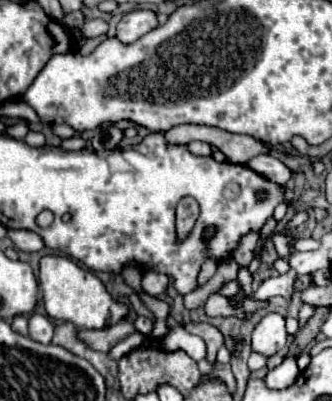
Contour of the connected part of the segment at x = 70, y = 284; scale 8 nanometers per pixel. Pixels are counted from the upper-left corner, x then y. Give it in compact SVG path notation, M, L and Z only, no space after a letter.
M43 256L39 280L41 280L41 290L43 290L45 312L51 318L71 322L77 328L103 330L129 316L129 306L113 300L113 296L105 290L103 282L93 272L79 268L71 258Z

